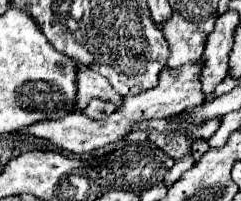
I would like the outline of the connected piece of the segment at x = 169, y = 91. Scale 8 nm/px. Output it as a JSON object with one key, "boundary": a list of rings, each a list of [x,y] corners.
{"boundary":[[[195,62],[191,66],[181,66],[179,70],[163,68],[159,74],[159,84],[155,88],[141,92],[137,96],[127,96],[125,106],[121,106],[117,112],[113,112],[111,116],[107,116],[103,120],[91,120],[85,114],[81,114],[79,110],[75,110],[75,112],[65,114],[63,118],[57,118],[57,120],[35,122],[31,126],[25,126],[23,130],[19,130],[19,134],[49,140],[53,146],[57,146],[65,152],[89,154],[97,148],[103,148],[107,144],[121,140],[129,132],[129,128],[137,122],[151,120],[151,118],[169,118],[169,116],[175,116],[183,110],[189,110],[193,106],[203,104],[203,100],[205,100],[203,90],[199,90],[199,62]]]}

